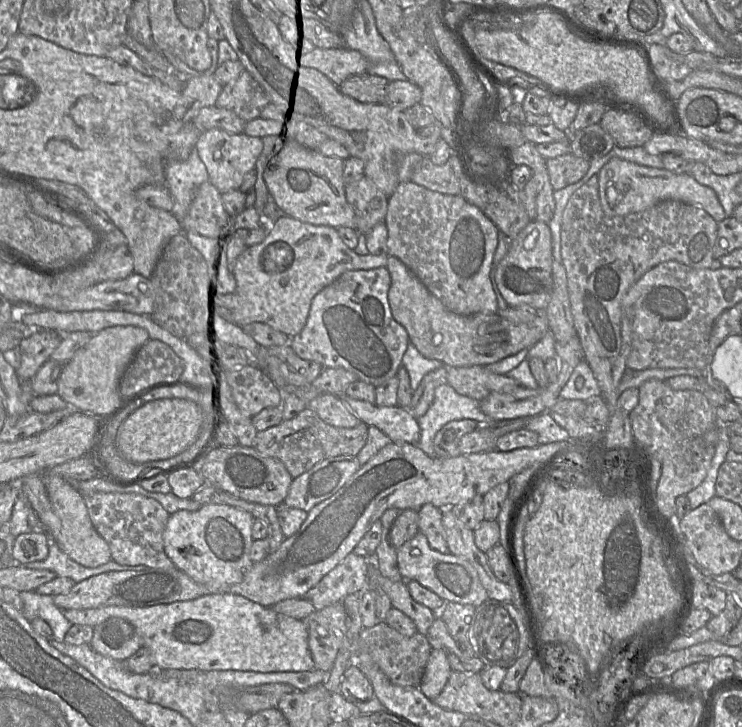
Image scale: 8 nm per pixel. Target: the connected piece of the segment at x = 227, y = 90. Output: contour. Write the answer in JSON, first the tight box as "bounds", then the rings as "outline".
{"bounds":[216,71,269,122],"outline":[[[243,71],[234,82],[223,86],[216,100],[217,107],[232,111],[244,122],[260,117],[262,108],[269,103],[269,98],[247,71]]]}

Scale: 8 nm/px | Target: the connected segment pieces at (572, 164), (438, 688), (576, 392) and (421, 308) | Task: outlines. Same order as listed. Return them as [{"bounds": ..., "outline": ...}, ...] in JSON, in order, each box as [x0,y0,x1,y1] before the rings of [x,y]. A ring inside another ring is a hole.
[{"bounds":[545,153,590,190],"outline":[[[567,153],[545,161],[553,190],[578,182],[588,172],[590,162]]]},{"bounds":[418,649,451,700],"outline":[[[432,649],[418,687],[419,690],[429,700],[433,700],[445,687],[451,672],[446,651]]]},{"bounds":[559,359,601,401],"outline":[[[583,359],[574,368],[569,380],[561,389],[559,396],[563,399],[581,399],[586,401],[601,394],[598,382]]]},{"bounds":[387,256,549,367],"outline":[[[390,256],[387,269],[391,276],[388,301],[393,318],[406,329],[409,341],[422,356],[427,359],[439,360],[445,366],[467,367],[498,362],[524,348],[530,348],[549,330],[549,325],[543,311],[539,311],[534,320],[528,323],[514,323],[499,316],[497,313],[476,313],[466,316],[455,314],[448,310],[438,298],[432,295],[398,258]]]}]

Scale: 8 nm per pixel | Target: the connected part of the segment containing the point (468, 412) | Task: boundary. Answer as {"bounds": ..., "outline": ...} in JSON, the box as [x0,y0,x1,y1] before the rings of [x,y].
{"bounds":[417,383,493,457],"outline":[[[448,383],[438,386],[429,409],[417,419],[420,427],[418,447],[429,457],[436,457],[436,433],[448,422],[462,419],[471,419],[479,424],[493,421],[481,411],[479,401],[459,394]]]}

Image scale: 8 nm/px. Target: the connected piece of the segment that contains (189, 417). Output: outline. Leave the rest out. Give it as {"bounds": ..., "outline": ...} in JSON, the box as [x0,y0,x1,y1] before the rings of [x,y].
{"bounds":[115,399,202,464],"outline":[[[163,399],[145,403],[120,426],[115,437],[119,455],[135,464],[166,460],[190,446],[201,430],[202,410],[186,399]]]}

